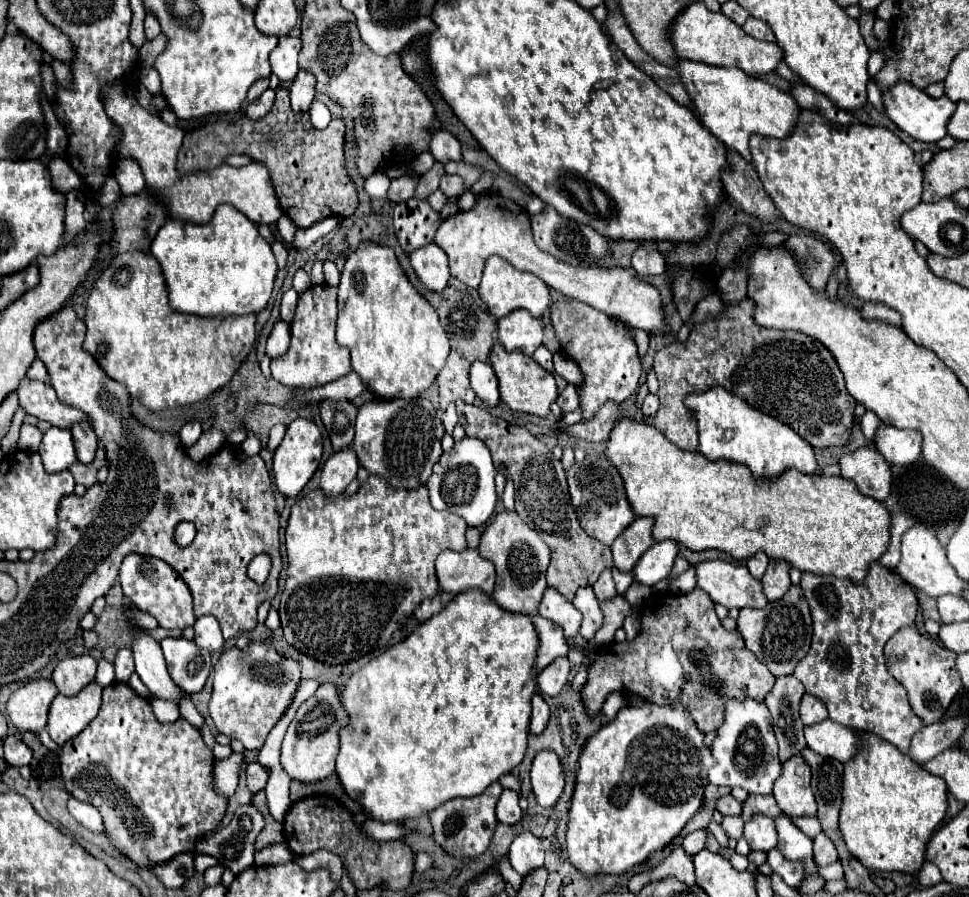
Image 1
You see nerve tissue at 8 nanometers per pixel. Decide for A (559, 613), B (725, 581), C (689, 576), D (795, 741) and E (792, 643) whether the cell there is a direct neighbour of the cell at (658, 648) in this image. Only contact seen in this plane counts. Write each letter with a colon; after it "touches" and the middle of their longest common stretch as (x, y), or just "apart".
A: apart
B: touches (706, 592)
C: touches (682, 593)
D: touches (770, 689)
E: touches (753, 654)

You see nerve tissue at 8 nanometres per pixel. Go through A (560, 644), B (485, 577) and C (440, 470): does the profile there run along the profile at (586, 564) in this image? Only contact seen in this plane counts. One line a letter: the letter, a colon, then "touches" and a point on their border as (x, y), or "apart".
A: apart
B: apart
C: touches (487, 449)

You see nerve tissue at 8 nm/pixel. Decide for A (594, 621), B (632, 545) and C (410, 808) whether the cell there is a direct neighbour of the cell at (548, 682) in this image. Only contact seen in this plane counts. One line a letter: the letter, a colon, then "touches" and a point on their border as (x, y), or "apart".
A: apart
B: apart
C: touches (536, 682)

